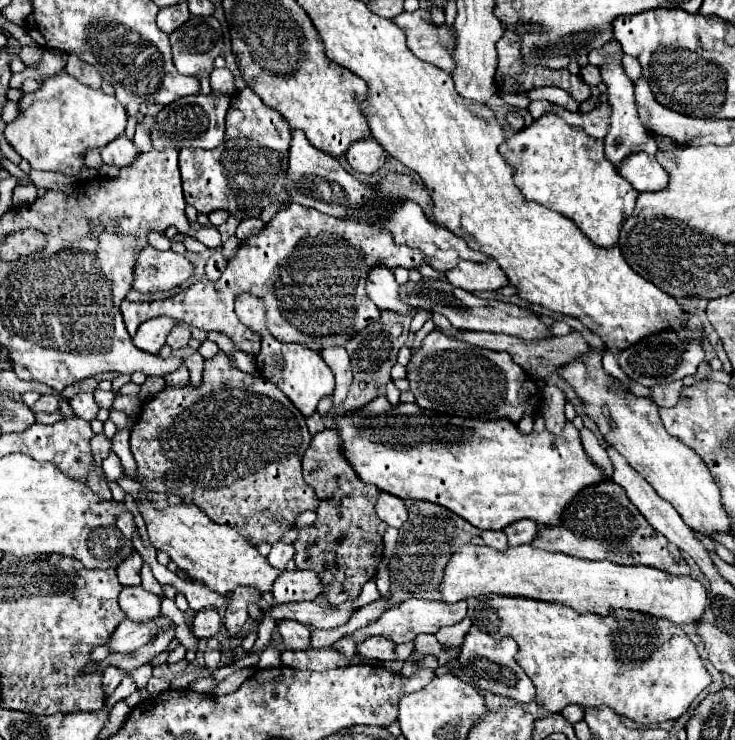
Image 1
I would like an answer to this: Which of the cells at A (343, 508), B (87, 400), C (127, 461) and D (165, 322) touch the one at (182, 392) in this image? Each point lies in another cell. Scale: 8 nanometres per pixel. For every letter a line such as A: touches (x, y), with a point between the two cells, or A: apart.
A: touches (304, 480)
B: apart
C: touches (130, 449)
D: apart

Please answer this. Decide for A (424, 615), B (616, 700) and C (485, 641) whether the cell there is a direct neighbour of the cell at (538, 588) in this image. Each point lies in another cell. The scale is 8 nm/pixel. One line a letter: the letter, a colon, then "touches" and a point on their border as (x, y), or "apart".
A: touches (453, 603)
B: touches (574, 608)
C: apart

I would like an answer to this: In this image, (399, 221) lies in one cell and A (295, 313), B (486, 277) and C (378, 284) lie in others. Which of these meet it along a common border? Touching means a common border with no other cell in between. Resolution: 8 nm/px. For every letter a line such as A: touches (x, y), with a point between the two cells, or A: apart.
A: touches (405, 243)
B: touches (471, 262)
C: apart

